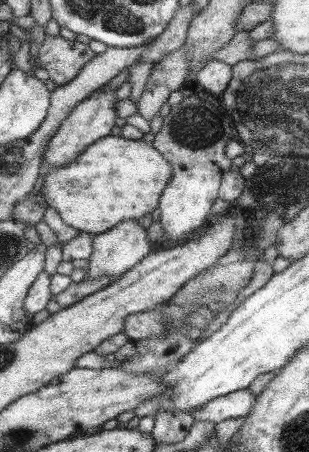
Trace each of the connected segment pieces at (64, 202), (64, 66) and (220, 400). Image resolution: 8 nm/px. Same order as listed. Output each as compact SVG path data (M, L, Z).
M110 135L98 140L76 162L54 168L46 176L44 197L50 207L56 209L63 221L80 232L100 235L117 228L127 221L140 222L160 206L161 195L173 178L173 166L165 155L143 139L132 140Z
M50 35L42 44L41 64L50 71L52 81L62 87L81 78L85 67L98 55L90 44Z
M245 388L226 396L215 398L208 405L198 408L192 412L196 421L210 421L215 425L226 418L247 417L252 410L256 397Z

